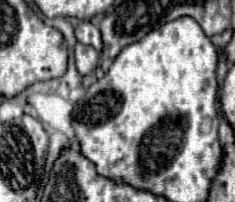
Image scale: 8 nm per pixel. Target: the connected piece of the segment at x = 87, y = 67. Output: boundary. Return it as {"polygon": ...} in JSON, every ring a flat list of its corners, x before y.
{"polygon":[[76,44,76,68,78,68,80,76,94,72,94,68,98,66,98,60,100,60,100,54,92,46]]}

